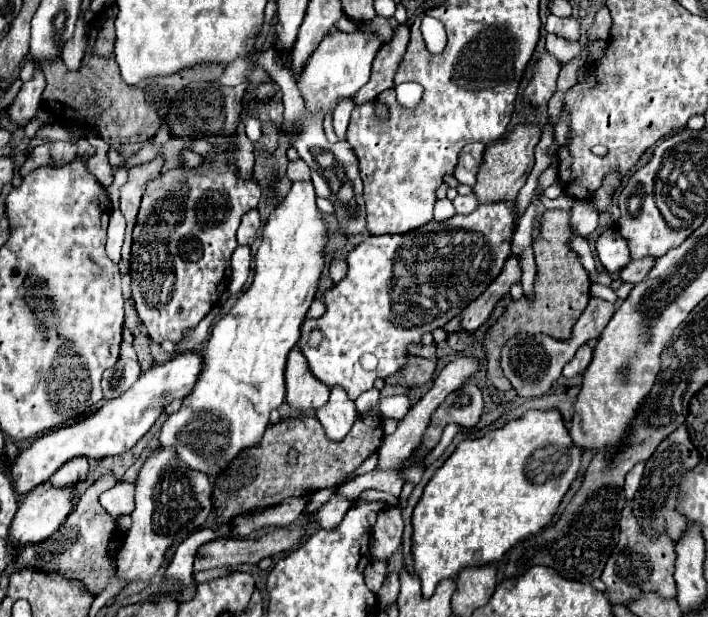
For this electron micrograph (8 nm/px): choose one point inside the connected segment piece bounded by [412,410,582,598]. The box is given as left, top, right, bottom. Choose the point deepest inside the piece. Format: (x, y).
(493, 491)

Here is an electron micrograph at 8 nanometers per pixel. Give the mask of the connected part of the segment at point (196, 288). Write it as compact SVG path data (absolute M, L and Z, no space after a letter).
M216 146L214 154L204 158L202 168L174 168L150 182L142 198L138 222L134 228L130 276L132 298L136 302L138 316L142 318L142 324L154 344L162 344L164 340L180 344L186 332L196 328L198 322L218 304L232 278L230 258L238 246L236 230L240 218L248 210L256 208L260 194L262 192L256 180L244 182L236 176L236 170L228 166L222 154L222 146Z

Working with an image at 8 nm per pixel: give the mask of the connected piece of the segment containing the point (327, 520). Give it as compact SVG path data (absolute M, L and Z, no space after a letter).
M334 494L318 512L314 512L314 516L318 518L318 524L322 528L330 528L330 526L336 526L338 524L338 520L346 514L346 510L350 506L352 506L352 500Z

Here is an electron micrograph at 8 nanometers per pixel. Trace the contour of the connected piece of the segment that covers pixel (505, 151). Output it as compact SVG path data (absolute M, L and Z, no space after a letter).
M518 124L508 138L500 138L484 152L484 162L478 170L478 182L474 186L474 192L478 196L480 204L498 202L506 198L516 198L520 188L526 184L526 178L534 166L534 146L538 144L542 134L540 124Z

